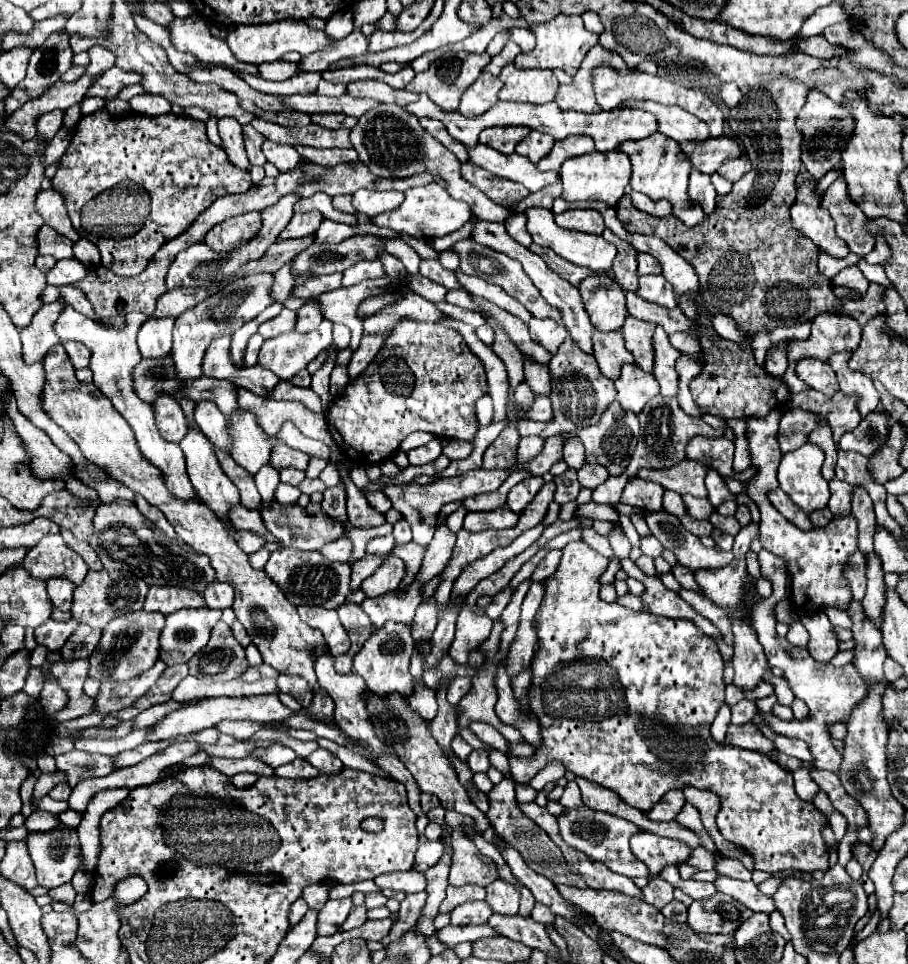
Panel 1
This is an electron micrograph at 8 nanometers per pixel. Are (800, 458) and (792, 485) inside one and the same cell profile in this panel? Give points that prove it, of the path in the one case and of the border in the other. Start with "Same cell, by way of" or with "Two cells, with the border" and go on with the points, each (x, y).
Same cell, by way of (792, 466)

